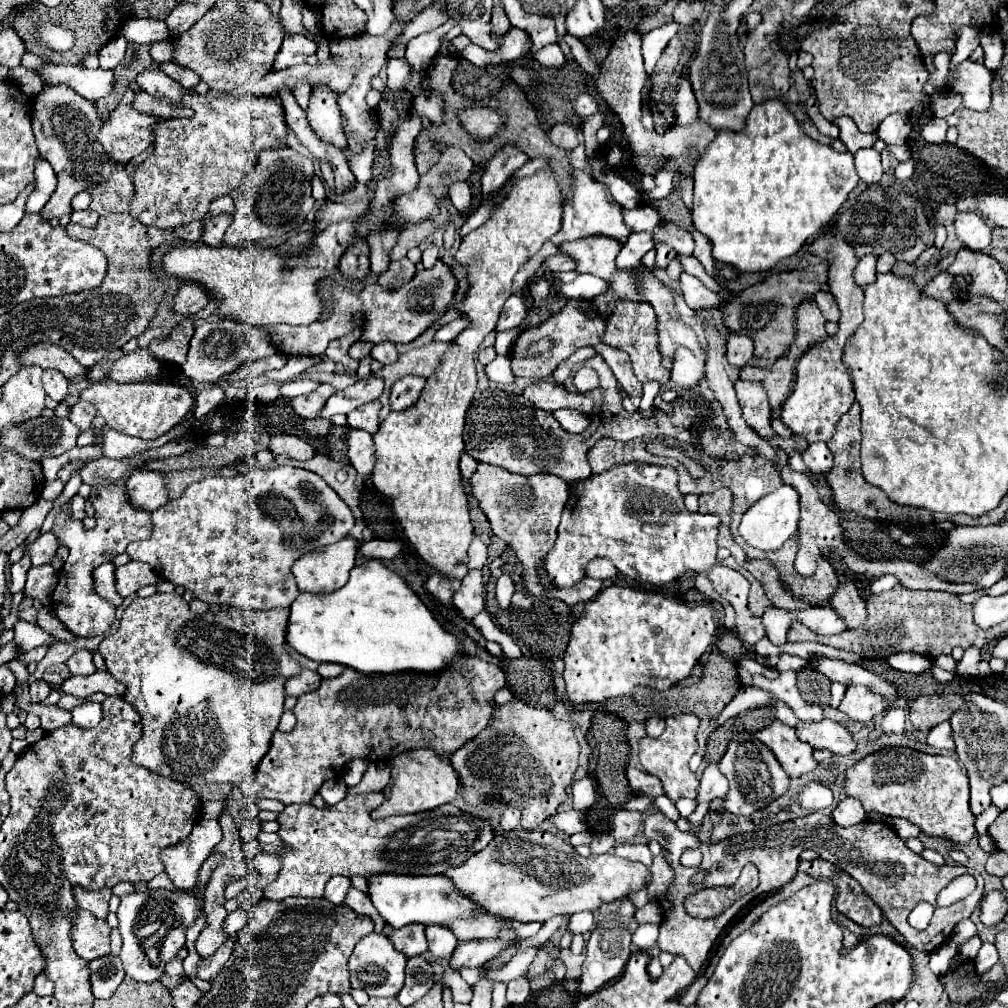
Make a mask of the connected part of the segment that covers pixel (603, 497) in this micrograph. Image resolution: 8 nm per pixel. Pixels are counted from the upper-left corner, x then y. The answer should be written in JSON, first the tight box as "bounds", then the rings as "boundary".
{"bounds":[545,464,765,646],"boundary":[[[623,464],[615,466],[603,474],[595,474],[587,480],[571,484],[569,502],[563,510],[563,518],[559,524],[559,538],[555,542],[555,548],[549,552],[545,562],[545,572],[549,580],[557,586],[573,586],[585,576],[585,564],[593,558],[609,558],[617,570],[621,570],[625,576],[645,582],[645,584],[667,584],[679,578],[683,572],[693,570],[697,574],[705,572],[711,580],[713,588],[729,602],[733,604],[737,612],[735,632],[743,644],[753,646],[761,638],[765,638],[765,628],[761,618],[755,618],[747,608],[747,594],[749,594],[749,582],[735,570],[723,566],[717,562],[717,532],[719,532],[721,518],[717,514],[695,514],[689,512],[683,504],[683,494],[677,488],[677,472],[669,466],[651,466],[651,464]]]}

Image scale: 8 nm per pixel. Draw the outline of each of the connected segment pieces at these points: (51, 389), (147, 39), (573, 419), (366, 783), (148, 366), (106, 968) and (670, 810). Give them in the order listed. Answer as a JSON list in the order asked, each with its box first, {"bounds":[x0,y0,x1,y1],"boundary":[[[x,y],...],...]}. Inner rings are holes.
[{"bounds":[43,370,69,402],"boundary":[[[45,370],[43,372],[43,386],[49,398],[63,402],[69,394],[69,380],[59,372],[59,370]]]},{"bounds":[119,18,171,44],"boundary":[[[129,18],[121,24],[119,32],[127,40],[137,44],[153,44],[153,42],[167,40],[171,36],[165,22],[155,18]]]},{"bounds":[553,408,589,434],"boundary":[[[567,408],[553,412],[553,416],[561,422],[561,428],[563,428],[563,430],[575,432],[575,434],[583,432],[583,430],[587,428],[587,424],[589,424],[589,416],[587,416],[587,414],[575,412],[575,410],[567,410]]]},{"bounds":[347,762,391,794],"boundary":[[[371,762],[369,770],[365,772],[363,780],[355,786],[355,788],[347,788],[349,794],[367,794],[367,792],[379,792],[385,790],[385,786],[389,784],[391,778],[391,770],[387,764],[377,764]]]},{"bounds":[109,348,161,382],"boundary":[[[149,348],[121,356],[109,370],[109,378],[115,382],[143,382],[153,380],[161,372],[161,362],[149,352]]]},{"bounds":[89,956,125,1000],"boundary":[[[105,956],[89,962],[91,966],[91,986],[93,996],[107,1000],[113,996],[113,992],[119,988],[125,972],[119,956]]]},{"bounds":[655,796,679,820],"boundary":[[[659,796],[659,798],[655,798],[655,806],[657,806],[657,810],[661,810],[663,814],[667,814],[671,820],[679,820],[679,812],[677,812],[677,808],[675,808],[675,804],[667,798],[667,796]]]}]

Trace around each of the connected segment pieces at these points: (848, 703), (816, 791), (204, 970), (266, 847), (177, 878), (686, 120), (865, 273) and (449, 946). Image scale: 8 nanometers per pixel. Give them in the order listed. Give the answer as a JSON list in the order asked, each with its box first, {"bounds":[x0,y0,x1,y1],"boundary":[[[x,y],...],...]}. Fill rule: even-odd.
[{"bounds":[839,684,893,720],"boundary":[[[849,684],[839,710],[853,720],[865,720],[885,712],[893,704],[893,700],[883,700],[883,696],[879,696],[879,692],[871,692],[871,688]]]},{"bounds":[799,782,833,810],"boundary":[[[809,782],[807,788],[801,792],[801,798],[799,798],[799,804],[803,808],[809,808],[809,810],[825,810],[833,804],[833,792],[829,790],[829,786],[821,784],[821,782]]]},{"bounds":[197,936,237,980],"boundary":[[[229,936],[227,942],[221,944],[213,956],[201,958],[201,962],[197,964],[197,976],[199,976],[201,980],[211,980],[213,976],[219,974],[219,970],[225,966],[225,962],[227,962],[229,956],[231,956],[231,950],[233,950],[233,946],[235,946],[235,940],[237,940],[235,936]]]},{"bounds":[259,832,287,854],"boundary":[[[261,832],[261,834],[259,834],[259,840],[261,840],[261,850],[263,850],[263,852],[273,852],[273,854],[277,854],[277,852],[281,852],[283,848],[287,848],[287,844],[283,844],[283,840],[279,840],[277,834],[265,834],[265,832]]]},{"bounds":[159,818,221,890],"boundary":[[[201,818],[195,828],[191,830],[191,836],[183,840],[179,846],[165,848],[159,852],[159,858],[165,866],[167,876],[177,888],[193,890],[197,882],[197,874],[201,864],[211,854],[213,846],[221,840],[221,826],[217,820]]]},{"bounds":[675,78,699,126],"boundary":[[[683,78],[681,84],[679,84],[677,104],[675,104],[675,118],[677,118],[677,124],[681,124],[681,126],[691,124],[699,118],[697,116],[697,102],[695,102],[689,78]]]},{"bounds":[855,254,877,286],"boundary":[[[865,254],[859,260],[857,268],[855,268],[855,280],[857,280],[857,284],[861,284],[861,286],[871,284],[875,280],[875,274],[877,274],[875,266],[877,266],[877,256],[875,254]]]},{"bounds":[425,924,457,958],"boundary":[[[431,924],[431,926],[427,926],[425,932],[427,932],[427,942],[429,942],[429,952],[435,958],[445,958],[445,956],[453,954],[453,950],[457,946],[457,938],[449,928]]]}]

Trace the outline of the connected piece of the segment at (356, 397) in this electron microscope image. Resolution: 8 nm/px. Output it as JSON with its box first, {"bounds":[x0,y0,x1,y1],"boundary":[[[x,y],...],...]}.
{"bounds":[321,376,383,418],"boundary":[[[367,376],[367,378],[359,380],[357,384],[349,386],[347,390],[333,394],[325,404],[321,418],[329,418],[335,414],[349,414],[351,410],[355,410],[363,404],[369,404],[371,400],[377,400],[381,392],[383,392],[383,380],[375,378],[375,376]]]}

